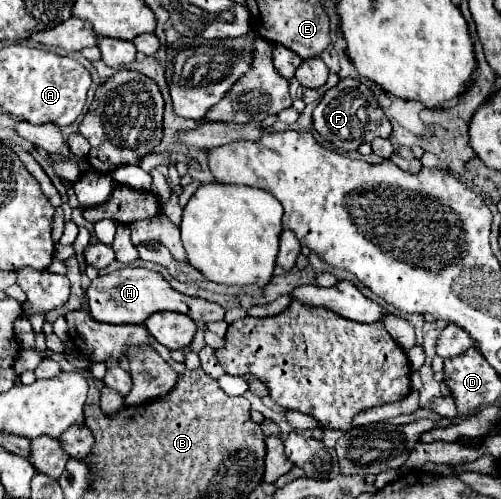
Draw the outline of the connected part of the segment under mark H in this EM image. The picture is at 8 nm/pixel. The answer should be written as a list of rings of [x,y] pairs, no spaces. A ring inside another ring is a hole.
[[[122,268],[112,274],[98,276],[96,280],[92,280],[92,284],[86,290],[86,302],[88,302],[92,318],[96,318],[98,322],[108,322],[108,324],[144,324],[144,320],[150,314],[164,312],[164,310],[186,314],[196,324],[216,322],[216,320],[222,320],[226,314],[226,310],[220,304],[208,302],[204,298],[186,296],[174,290],[160,272],[146,270],[146,268]]]

